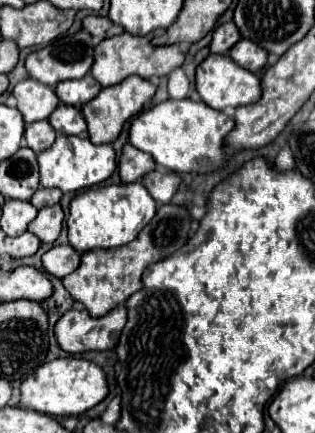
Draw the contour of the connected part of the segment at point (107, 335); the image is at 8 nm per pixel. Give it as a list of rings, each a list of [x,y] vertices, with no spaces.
[[[120,304],[102,318],[92,318],[88,310],[68,310],[54,332],[62,350],[70,354],[88,350],[110,350],[118,344],[126,324],[126,306]]]

